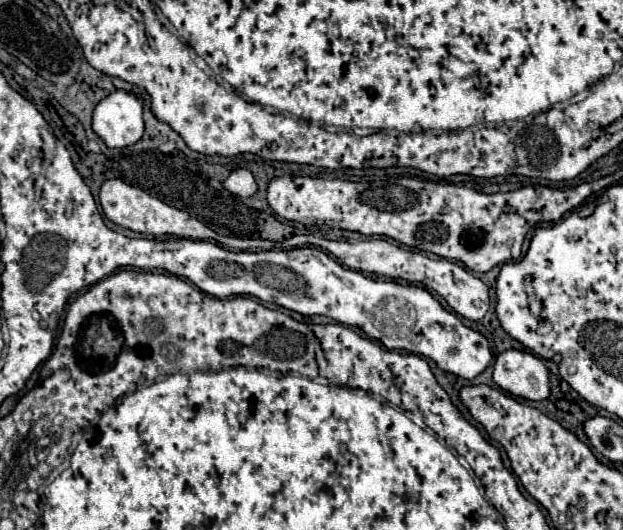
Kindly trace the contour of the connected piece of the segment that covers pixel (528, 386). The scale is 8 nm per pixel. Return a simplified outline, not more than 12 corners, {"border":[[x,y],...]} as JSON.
{"border":[[504,350],[494,382],[512,396],[544,400],[548,370],[524,350]]}

